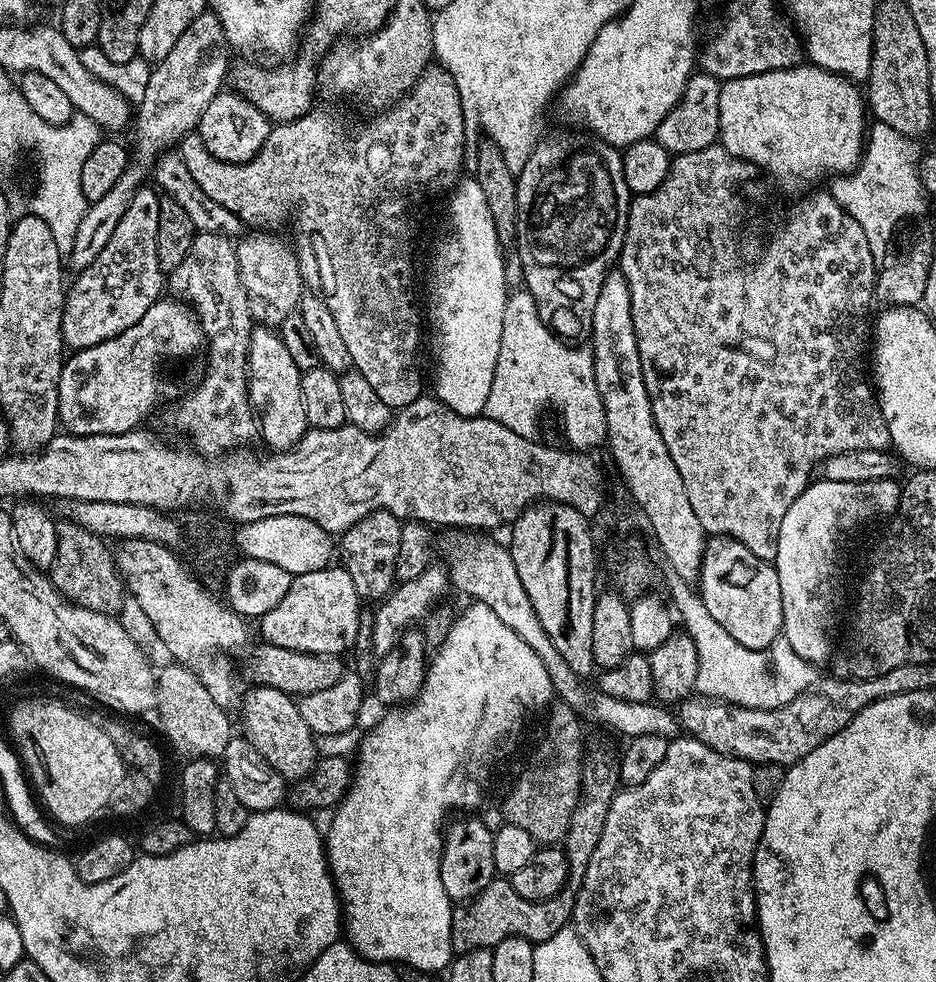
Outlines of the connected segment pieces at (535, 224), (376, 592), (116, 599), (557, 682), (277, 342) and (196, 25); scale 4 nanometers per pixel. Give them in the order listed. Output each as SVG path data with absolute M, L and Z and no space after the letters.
M576 130L580 132L556 132L553 136L548 136L545 138L537 139L535 148L532 149L532 153L530 154L530 158L526 162L526 166L522 166L522 170L520 171L519 176L516 178L516 193L518 194L518 202L516 205L518 206L518 214L516 215L516 239L514 241L514 249L516 248L516 252L520 255L520 268L524 271L524 284L523 287L529 292L529 294L534 298L534 302L538 306L538 314L542 318L542 322L546 327L548 327L551 332L556 333L557 336L560 337L561 340L565 342L580 342L580 340L589 335L591 330L591 318L594 313L594 302L598 299L598 292L600 288L602 288L603 280L606 278L609 271L614 268L614 265L619 261L620 251L622 250L622 246L624 245L624 235L626 234L626 226L628 225L628 209L630 207L630 193L628 187L626 186L626 178L622 174L622 162L624 161L624 157L622 155L621 149L615 148L612 144L608 144L605 140L600 139L599 136L592 135L591 132L587 130Z
M372 512L366 518L354 522L338 540L338 548L344 551L342 567L350 574L354 590L361 601L379 602L392 591L397 583L395 562L398 561L398 548L402 537L402 521L389 512Z
M69 519L57 521L56 528L56 554L48 570L52 585L71 604L77 604L86 610L94 610L107 616L120 614L124 608L124 600L126 601L126 589L120 573L116 571L115 559L105 546L107 543Z
M468 532L451 533L446 546L450 552L450 566L448 565L449 583L453 589L456 588L464 596L472 596L475 603L490 606L494 614L498 614L498 619L505 626L510 626L538 658L542 658L542 666L546 666L548 677L552 683L553 693L563 703L572 708L586 708L586 700L589 693L584 690L581 677L578 677L566 666L566 658L554 650L554 644L544 630L542 624L538 622L538 614L534 614L534 606L530 606L530 598L526 595L526 590L522 587L521 579L518 577L518 570L514 567L514 560L511 551L486 537L486 534L475 534Z
M268 326L253 327L248 338L248 401L252 403L252 411L256 414L259 439L261 441L264 439L269 444L269 449L287 452L304 437L305 432L309 431L306 406L302 406L301 375L300 368L294 366L294 361L286 351L279 331Z
M211 10L204 11L201 16L194 18L194 22L190 22L190 26L186 26L182 38L178 38L177 44L174 45L174 50L170 50L170 54L166 54L166 58L162 58L160 63L152 68L150 82L146 82L146 94L142 94L134 108L136 152L142 159L151 161L159 157L165 150L179 145L183 136L195 133L199 129L202 110L206 110L206 106L214 102L216 95L225 87L224 79L227 76L229 79L228 55L230 52L226 47L222 22Z

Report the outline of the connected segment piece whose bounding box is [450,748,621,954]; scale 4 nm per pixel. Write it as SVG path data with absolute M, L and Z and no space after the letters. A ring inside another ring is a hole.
M596 748L584 758L582 782L580 783L580 801L570 818L568 832L564 835L562 847L568 859L568 877L564 888L557 896L549 900L527 900L514 890L511 879L497 878L486 886L473 900L457 903L452 909L450 922L450 942L453 953L469 952L479 948L492 948L502 938L521 936L533 946L546 942L546 938L554 938L558 930L569 927L572 911L576 905L576 895L584 881L586 866L590 866L590 858L594 854L594 846L598 846L598 838L602 838L602 826L606 826L606 814L610 810L610 802L615 798L620 783L620 765L615 755Z

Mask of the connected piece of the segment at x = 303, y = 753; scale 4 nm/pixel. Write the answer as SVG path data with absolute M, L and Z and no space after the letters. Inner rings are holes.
M255 685L243 696L241 733L268 763L278 770L286 782L295 782L311 775L318 762L316 739L303 721L299 703L274 687Z

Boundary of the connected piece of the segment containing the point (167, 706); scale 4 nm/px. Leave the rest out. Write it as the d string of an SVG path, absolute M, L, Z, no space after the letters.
M168 662L164 669L156 672L156 707L155 715L160 715L160 728L164 731L166 739L172 743L172 748L176 752L181 752L184 758L194 760L216 760L223 757L228 743L232 741L234 729L229 713L214 698L210 698L210 693L206 691L206 686L198 678L198 674L191 672L182 664Z

